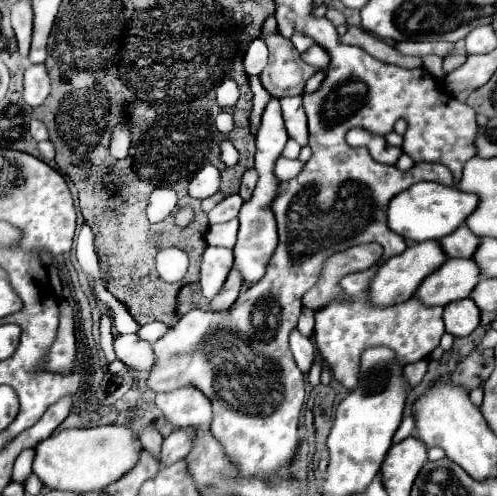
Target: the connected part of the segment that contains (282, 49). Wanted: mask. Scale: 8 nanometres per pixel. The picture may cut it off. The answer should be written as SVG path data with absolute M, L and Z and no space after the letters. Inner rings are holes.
M262 34L262 40L270 50L270 60L260 74L262 86L276 98L302 94L306 80L318 72L318 68L302 62L300 54L288 38L280 34Z

